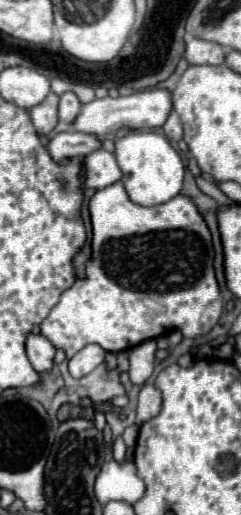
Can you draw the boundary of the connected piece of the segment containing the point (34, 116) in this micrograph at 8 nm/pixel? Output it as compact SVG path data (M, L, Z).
M51 92L41 104L37 104L29 110L29 116L31 116L31 122L37 130L37 134L49 134L55 128L55 124L57 124L57 104L59 104L59 96Z

